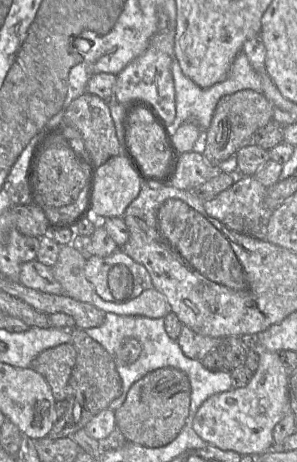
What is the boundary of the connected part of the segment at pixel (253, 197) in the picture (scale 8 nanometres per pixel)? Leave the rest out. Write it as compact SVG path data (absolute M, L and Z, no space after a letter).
M237 175L229 188L220 192L213 199L205 201L203 207L209 216L217 219L227 228L241 234L265 239L268 222L273 212L265 205L266 190L267 188L254 176Z

